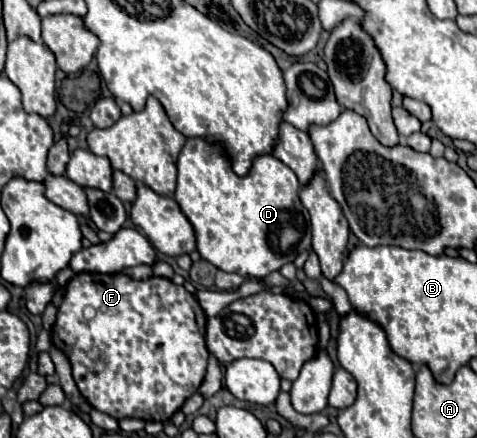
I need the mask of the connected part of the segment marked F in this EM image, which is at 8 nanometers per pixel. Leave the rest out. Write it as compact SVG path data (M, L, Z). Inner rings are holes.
M77 273L63 287L63 301L57 309L57 319L51 329L51 341L61 349L73 369L73 379L85 401L111 417L135 417L143 421L169 421L201 385L207 373L207 345L205 345L205 313L183 285L175 285L165 277L149 277L143 281L131 279L123 273ZM97 347L101 359L93 361L87 353Z

